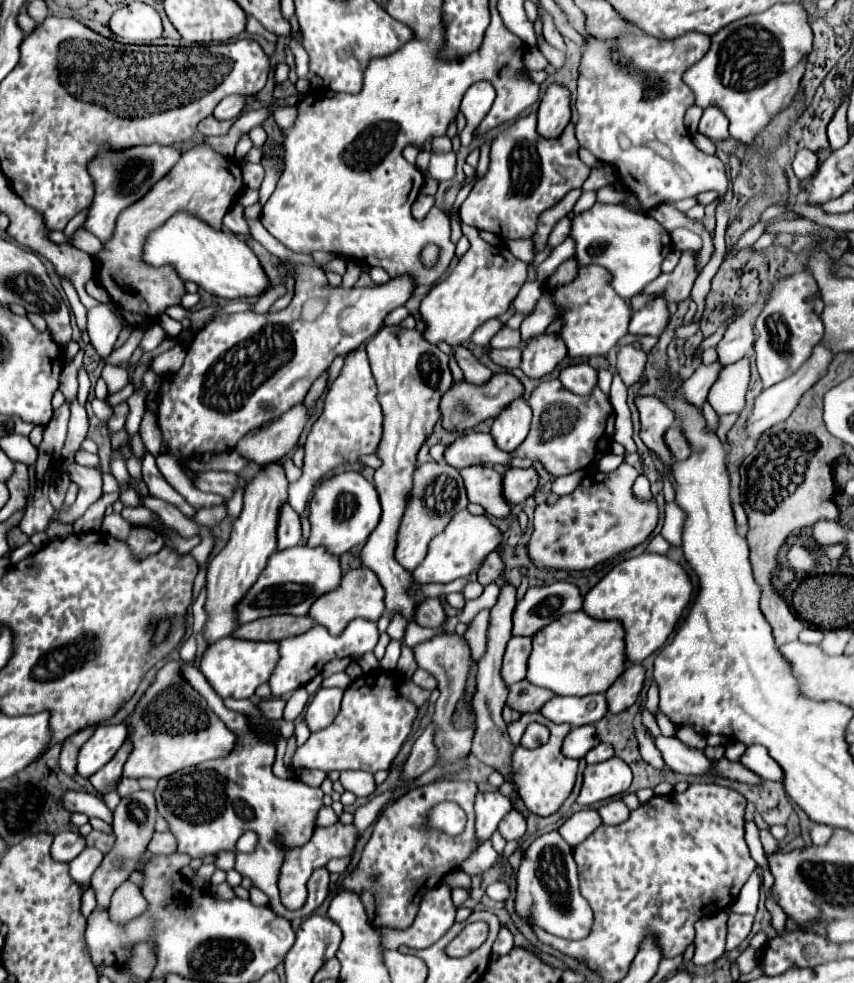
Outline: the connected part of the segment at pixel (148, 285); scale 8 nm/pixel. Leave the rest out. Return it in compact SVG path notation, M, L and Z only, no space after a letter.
M208 147L188 149L172 167L172 171L152 187L152 193L120 213L112 239L104 243L104 249L98 255L94 255L100 265L98 279L110 293L112 301L128 311L136 311L146 317L158 317L166 307L178 305L180 297L184 295L184 287L174 269L154 269L142 263L142 245L146 241L146 235L162 225L166 219L170 219L176 211L190 211L208 221L212 227L220 229L224 215L242 195L242 191L242 171L232 157L218 155Z

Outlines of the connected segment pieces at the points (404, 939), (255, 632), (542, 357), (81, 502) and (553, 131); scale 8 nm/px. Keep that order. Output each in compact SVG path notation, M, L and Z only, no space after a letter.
M440 883L436 889L430 889L422 897L420 911L408 929L382 931L384 947L398 949L400 945L408 945L412 949L424 949L436 943L454 925L454 919L456 907L452 905L450 899L450 887Z
M272 615L240 625L234 631L234 637L250 641L282 641L284 637L302 635L312 629L316 621L310 615L292 617L292 615Z
M538 335L528 341L522 349L522 365L520 369L530 379L542 379L550 375L558 363L566 357L566 347L556 335Z
M74 463L70 467L72 481L78 485L78 499L70 509L66 507L64 513L60 513L60 521L72 523L76 521L92 503L96 503L102 495L102 471L100 468L88 468Z
M552 83L544 93L538 109L538 133L544 139L556 139L570 123L570 93L566 87Z

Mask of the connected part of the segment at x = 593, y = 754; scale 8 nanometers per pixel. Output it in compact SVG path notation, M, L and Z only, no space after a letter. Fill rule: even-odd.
M600 743L600 745L596 745L594 749L588 751L586 761L588 761L588 763L602 763L602 761L608 761L612 755L614 755L612 745L604 745L604 743Z

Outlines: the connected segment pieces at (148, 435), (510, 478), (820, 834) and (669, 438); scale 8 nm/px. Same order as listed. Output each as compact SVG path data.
M150 409L144 411L142 423L140 423L140 437L142 437L144 447L146 447L154 457L164 451L164 447L162 447L162 437L160 437L160 429L158 429L158 423L156 423L156 415L154 415Z
M510 467L504 475L504 497L508 497L512 505L518 505L524 499L528 499L536 491L536 487L538 487L538 471L534 467L528 469Z
M812 825L812 841L814 841L814 845L826 845L826 841L830 841L830 837L832 837L832 829L830 827L826 827L826 825Z
M672 425L670 431L666 431L666 443L668 443L668 447L672 449L672 455L678 461L684 461L686 457L692 455L692 447L688 445L686 437L680 433L680 429L676 425Z

